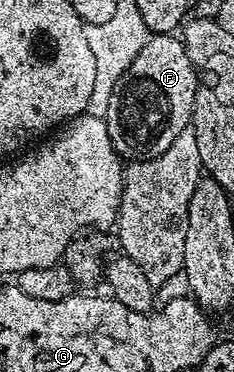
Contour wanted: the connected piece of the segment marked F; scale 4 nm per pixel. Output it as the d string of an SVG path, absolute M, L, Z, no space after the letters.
M168 33L147 36L140 55L132 59L128 71L114 88L104 118L108 139L112 139L112 147L119 157L133 163L164 155L176 135L191 124L199 84L198 68L188 57L185 43Z

